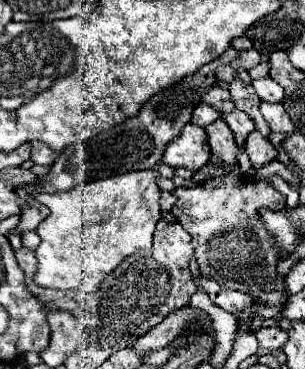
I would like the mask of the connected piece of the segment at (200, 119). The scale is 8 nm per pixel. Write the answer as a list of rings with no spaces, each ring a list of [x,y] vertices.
[[[201,102],[201,104],[193,110],[193,118],[191,118],[191,122],[197,124],[197,126],[201,126],[201,128],[205,128],[205,126],[213,124],[213,120],[217,120],[219,116],[221,116],[221,114],[219,114],[217,110],[213,110],[209,104]]]

